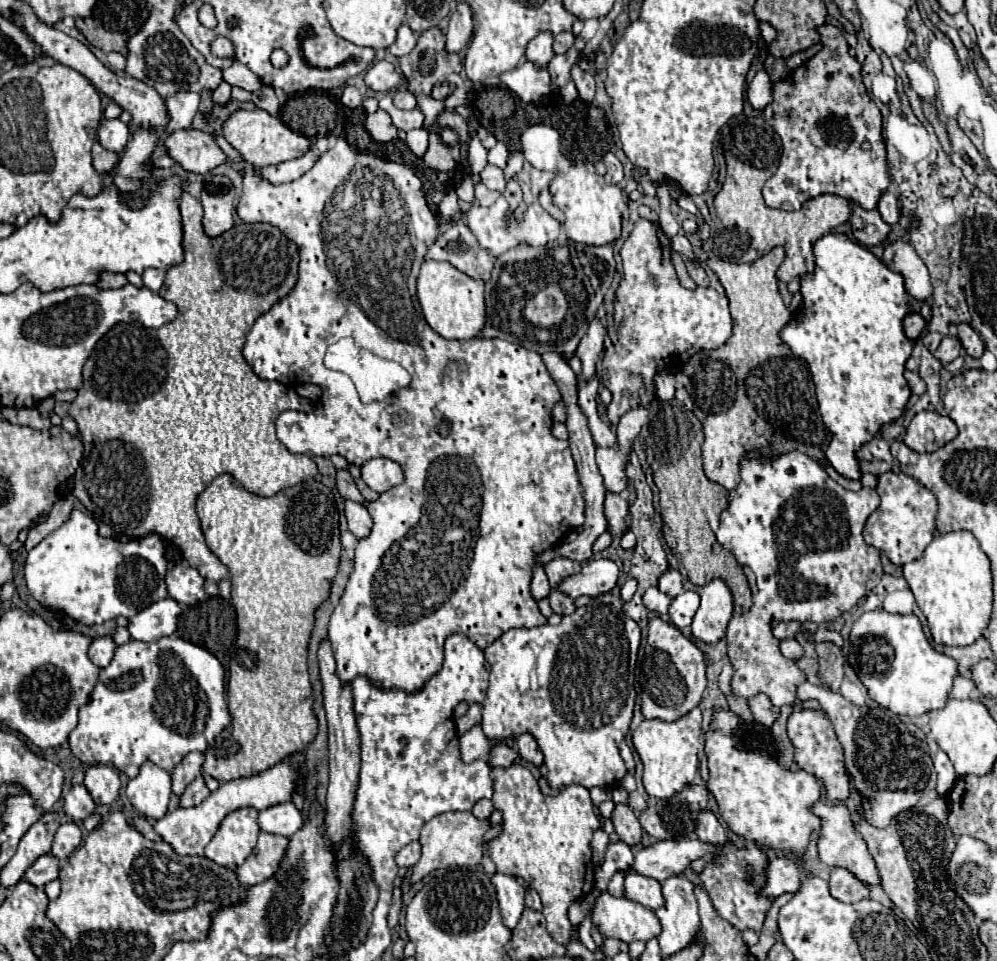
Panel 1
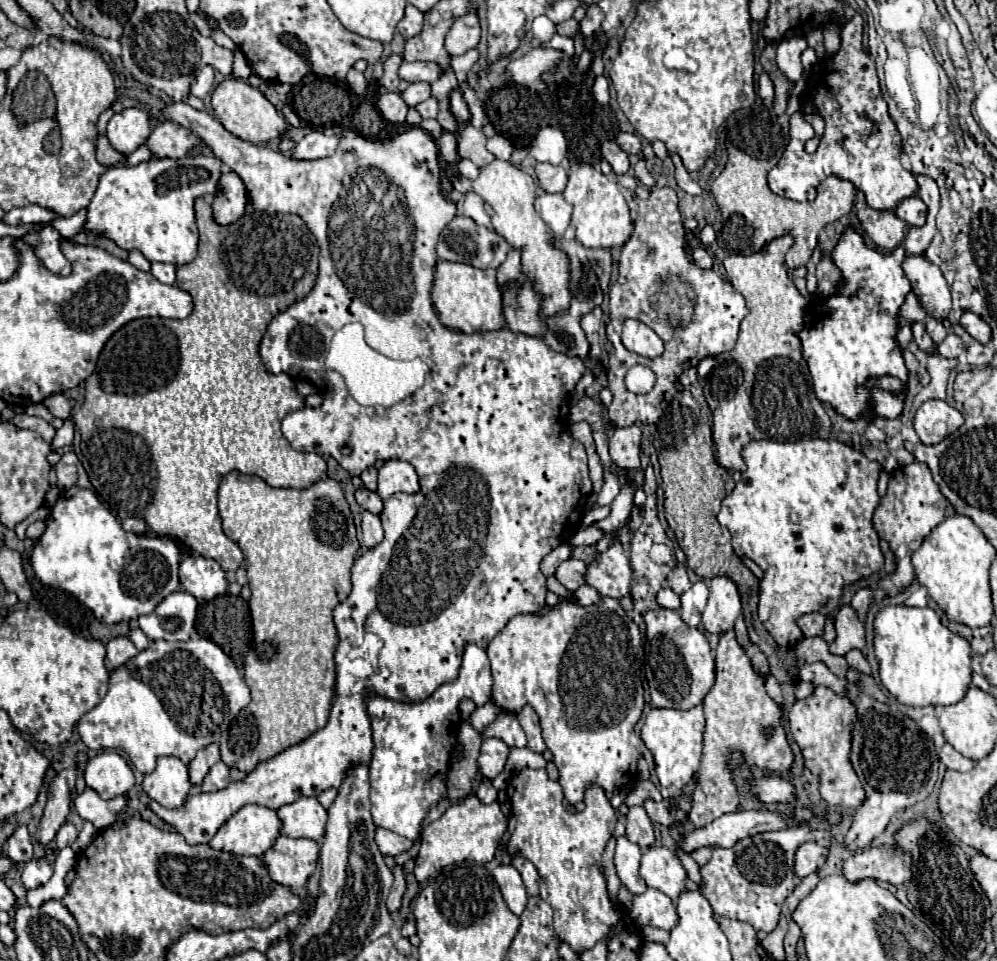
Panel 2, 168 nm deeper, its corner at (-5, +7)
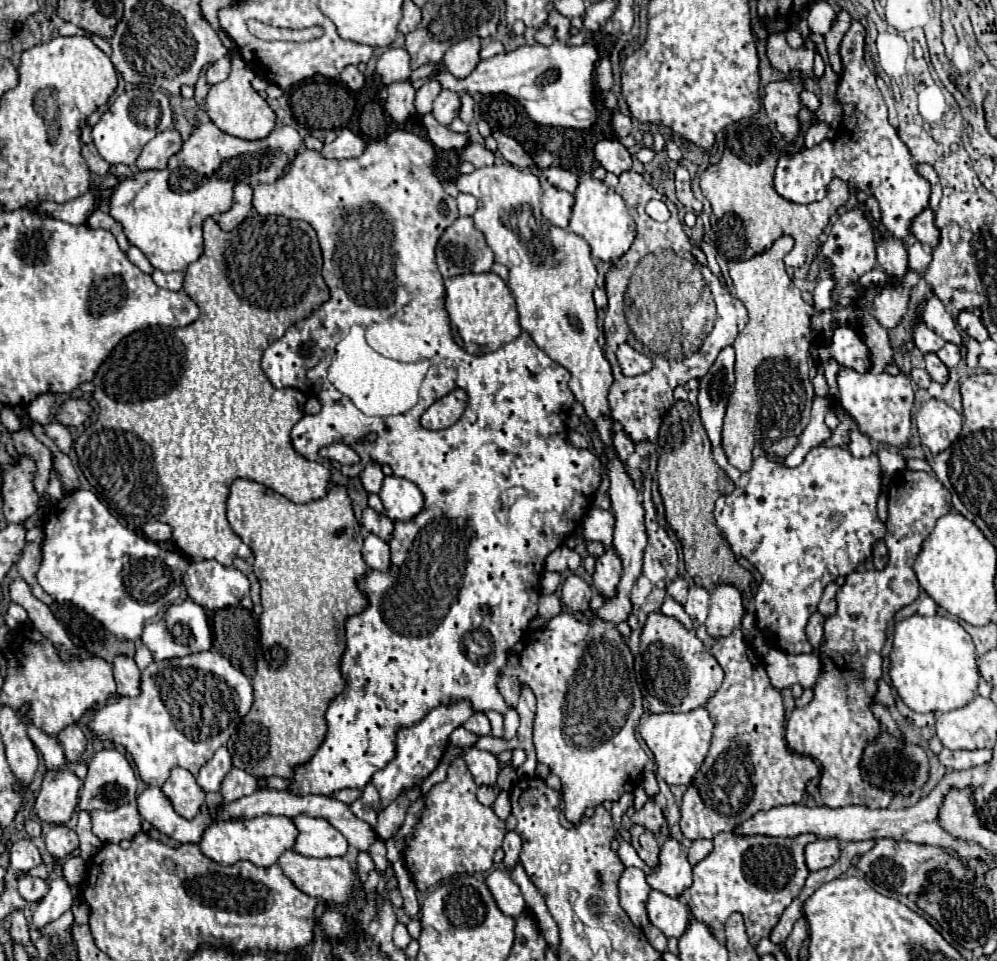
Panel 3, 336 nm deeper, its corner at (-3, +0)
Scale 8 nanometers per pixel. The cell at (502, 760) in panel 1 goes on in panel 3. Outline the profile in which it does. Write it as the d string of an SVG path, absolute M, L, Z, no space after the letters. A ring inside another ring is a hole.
M470 747L470 751L464 755L464 759L468 763L468 769L470 769L476 785L494 785L496 783L496 777L500 771L500 761L494 753Z

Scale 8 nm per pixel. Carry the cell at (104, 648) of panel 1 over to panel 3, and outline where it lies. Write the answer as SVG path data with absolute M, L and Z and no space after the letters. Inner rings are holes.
M118 655L114 659L114 679L116 679L120 695L128 695L128 697L140 695L140 691L138 691L138 687L140 687L140 669L136 667L134 659Z

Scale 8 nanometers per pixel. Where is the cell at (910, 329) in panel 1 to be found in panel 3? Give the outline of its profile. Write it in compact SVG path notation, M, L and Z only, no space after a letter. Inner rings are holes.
M926 353L924 361L926 361L926 371L930 373L932 381L944 385L948 381L948 367L934 353Z

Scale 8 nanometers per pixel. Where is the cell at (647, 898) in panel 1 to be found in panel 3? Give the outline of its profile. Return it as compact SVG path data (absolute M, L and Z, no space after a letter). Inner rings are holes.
M668 837L660 851L660 865L652 869L648 875L648 883L652 889L658 889L670 897L678 897L692 883L692 865L688 863L682 845Z

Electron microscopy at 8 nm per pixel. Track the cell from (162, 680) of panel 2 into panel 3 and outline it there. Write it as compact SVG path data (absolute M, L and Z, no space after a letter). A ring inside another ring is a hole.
M216 651L154 661L142 671L140 687L142 695L120 697L118 703L102 707L98 713L94 713L88 723L88 729L96 737L122 745L128 753L132 753L134 763L138 765L140 779L156 787L162 787L162 783L166 783L172 767L184 767L192 775L198 775L200 767L212 759L214 751L226 745L230 735L236 731L240 719L250 711L254 699L250 679L240 669L232 667L232 663L218 655Z

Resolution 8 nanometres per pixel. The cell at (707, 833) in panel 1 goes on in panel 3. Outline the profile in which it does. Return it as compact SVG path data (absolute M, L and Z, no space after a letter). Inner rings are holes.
M734 629L728 637L716 639L710 651L724 669L724 681L706 703L714 721L708 755L698 777L688 785L680 805L680 829L690 841L712 839L720 831L734 831L758 811L800 803L808 781L820 773L814 759L798 755L786 745L782 693L772 687L764 659L746 645L742 631ZM742 753L748 757L744 769Z

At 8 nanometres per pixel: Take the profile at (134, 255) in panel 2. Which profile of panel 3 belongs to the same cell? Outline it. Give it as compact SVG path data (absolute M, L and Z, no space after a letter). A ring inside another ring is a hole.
M130 245L130 249L128 249L128 259L136 265L136 267L140 267L144 273L152 273L154 271L154 267L150 265L150 261L142 255L142 251L138 249L138 247L134 247L134 245Z

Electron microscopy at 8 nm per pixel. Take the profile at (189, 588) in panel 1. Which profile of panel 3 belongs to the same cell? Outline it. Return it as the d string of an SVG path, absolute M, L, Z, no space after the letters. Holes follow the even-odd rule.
M192 561L188 571L184 573L184 585L188 595L204 609L224 609L224 607L234 607L240 605L240 601L248 595L250 591L250 581L248 577L238 571L236 567L224 567L218 561Z

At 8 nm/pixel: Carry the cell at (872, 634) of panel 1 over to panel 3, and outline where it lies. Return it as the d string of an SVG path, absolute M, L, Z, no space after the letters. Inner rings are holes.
M912 615L902 619L896 623L890 677L902 701L918 713L960 709L974 699L980 681L972 637L958 621L944 615Z

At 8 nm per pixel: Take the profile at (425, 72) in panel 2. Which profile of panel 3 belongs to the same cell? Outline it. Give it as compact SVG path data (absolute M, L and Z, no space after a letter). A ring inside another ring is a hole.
M554 39L550 47L534 43L534 45L522 45L514 51L494 55L490 59L482 59L478 67L466 77L456 79L448 71L436 75L436 81L442 83L444 89L456 91L456 93L506 93L520 101L528 113L528 117L540 125L554 125L554 127L572 127L572 129L588 129L596 119L598 111L594 105L594 63L598 61L598 51L594 45L568 45L566 41ZM556 69L558 79L554 83L538 85L536 77L540 77L544 71Z

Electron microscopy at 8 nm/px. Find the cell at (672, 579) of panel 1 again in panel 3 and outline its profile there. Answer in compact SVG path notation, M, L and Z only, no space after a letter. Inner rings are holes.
M676 577L668 587L666 587L666 593L676 599L678 603L686 603L686 597L688 597L689 585L682 579L682 577Z

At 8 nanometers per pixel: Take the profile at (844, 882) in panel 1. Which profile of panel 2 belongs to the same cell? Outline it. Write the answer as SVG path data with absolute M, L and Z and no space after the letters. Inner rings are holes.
M882 846L882 848L870 848L866 852L854 852L848 860L844 860L842 864L842 874L848 882L856 882L856 880L876 880L876 882L890 882L890 884L904 884L906 880L910 880L910 856L904 854L900 848L896 846Z

